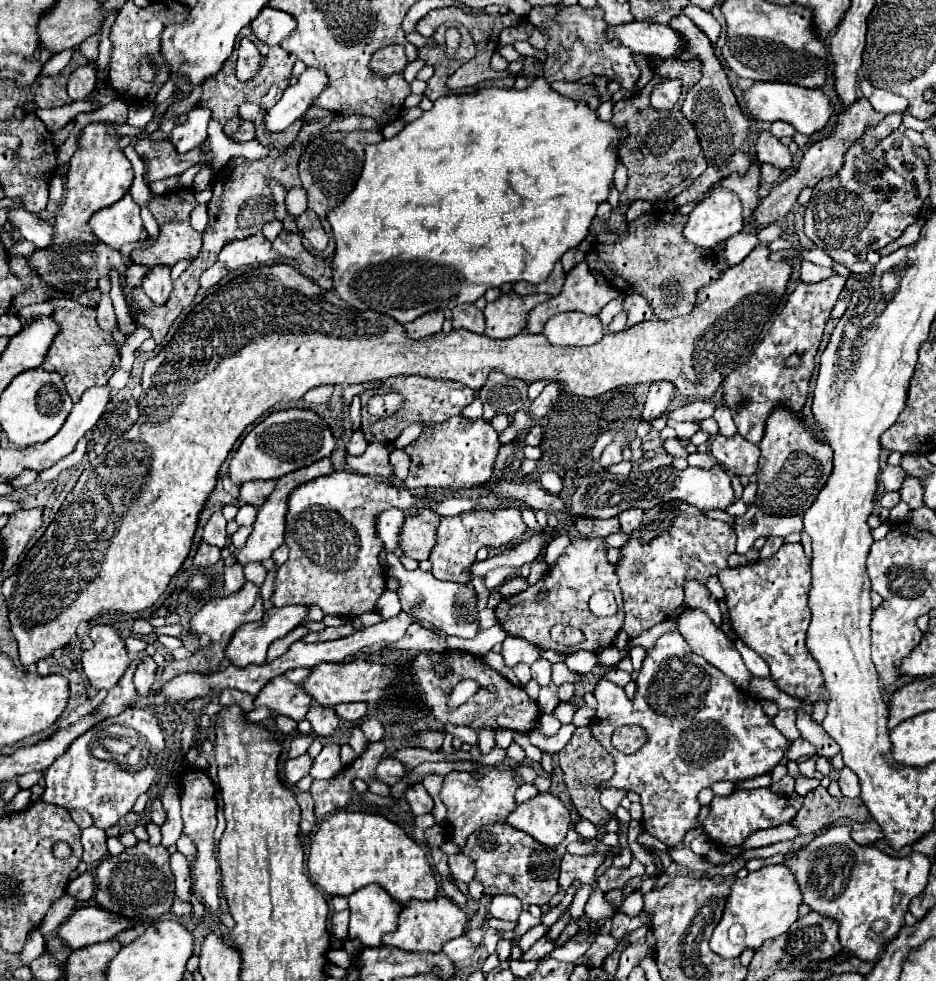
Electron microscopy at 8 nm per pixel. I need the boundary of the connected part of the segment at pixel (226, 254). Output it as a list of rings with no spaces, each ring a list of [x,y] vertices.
[[[263,233],[247,237],[243,241],[231,241],[219,253],[219,261],[225,263],[227,269],[239,269],[253,263],[271,265],[279,259],[281,255],[273,251],[271,243],[263,237]]]

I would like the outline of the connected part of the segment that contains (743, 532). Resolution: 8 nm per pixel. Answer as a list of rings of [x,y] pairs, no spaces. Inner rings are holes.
[[[749,507],[745,517],[735,519],[735,533],[737,533],[737,553],[745,555],[755,539],[759,537],[769,537],[769,535],[779,535],[787,537],[789,533],[801,531],[803,529],[803,519],[799,515],[789,515],[789,517],[773,517],[761,513],[757,507]]]

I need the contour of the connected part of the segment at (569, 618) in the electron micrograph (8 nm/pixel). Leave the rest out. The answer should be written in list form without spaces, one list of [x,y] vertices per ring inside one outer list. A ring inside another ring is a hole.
[[[575,539],[571,541],[571,545],[565,549],[565,553],[559,557],[557,565],[553,567],[553,571],[547,573],[545,579],[541,579],[537,585],[529,587],[527,591],[507,597],[499,603],[499,607],[495,609],[497,619],[501,623],[501,627],[515,637],[523,637],[529,643],[535,643],[541,649],[555,649],[562,654],[571,654],[580,649],[587,651],[595,651],[599,653],[601,649],[613,645],[617,633],[623,627],[623,599],[621,599],[621,589],[617,585],[619,577],[615,575],[615,565],[609,563],[607,559],[607,543],[603,539]],[[601,589],[609,589],[615,593],[617,599],[617,607],[619,611],[613,617],[595,617],[589,611],[589,597]],[[545,591],[545,599],[537,601],[537,595]],[[555,623],[563,623],[563,625],[571,625],[583,631],[585,641],[573,647],[564,647],[555,641],[551,641],[551,627]]]

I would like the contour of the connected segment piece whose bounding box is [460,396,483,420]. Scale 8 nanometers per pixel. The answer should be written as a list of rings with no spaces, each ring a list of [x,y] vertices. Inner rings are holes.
[[[476,396],[474,401],[462,410],[460,415],[471,420],[476,420],[478,418],[481,418],[482,414],[483,404],[479,397]]]

